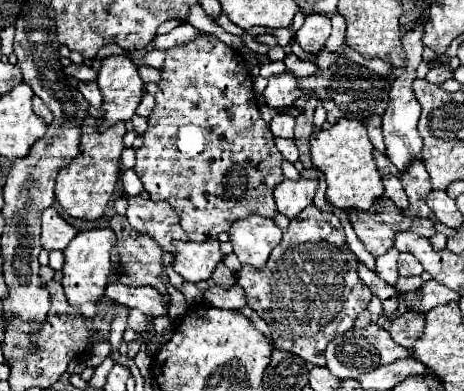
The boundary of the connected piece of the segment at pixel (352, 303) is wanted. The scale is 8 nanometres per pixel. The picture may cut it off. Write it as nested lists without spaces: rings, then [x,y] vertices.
[[[308,205],[292,219],[264,269],[244,265],[236,277],[246,293],[248,307],[268,321],[272,343],[300,355],[304,361],[324,365],[326,345],[336,333],[352,329],[356,317],[372,299],[372,291],[360,281],[356,265],[358,259],[346,245],[338,217]]]

